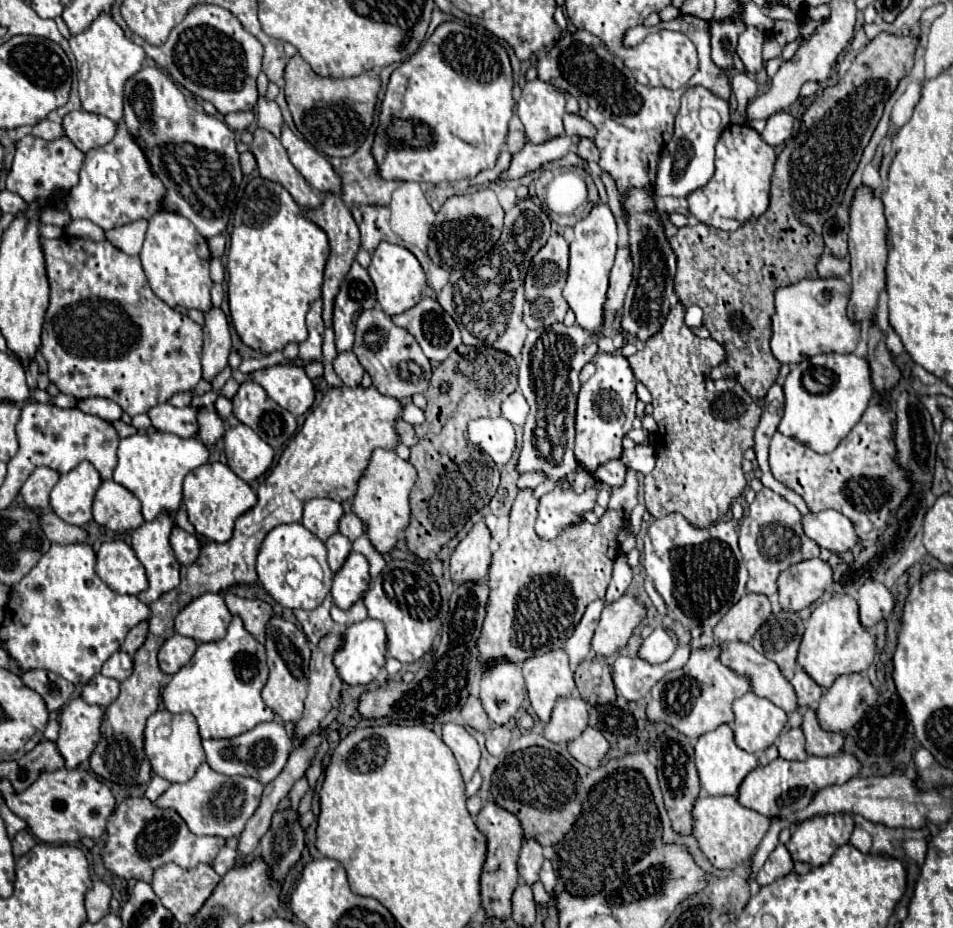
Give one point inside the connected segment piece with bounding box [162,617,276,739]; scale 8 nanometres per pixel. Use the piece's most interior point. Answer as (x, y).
(221, 685)

